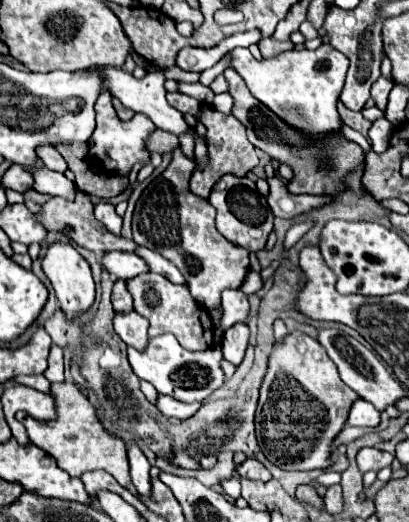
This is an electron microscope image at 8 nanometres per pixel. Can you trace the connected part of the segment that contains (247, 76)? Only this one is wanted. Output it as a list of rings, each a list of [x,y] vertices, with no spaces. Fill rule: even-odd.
[[[322,44],[318,50],[282,52],[262,60],[256,60],[248,48],[236,48],[230,52],[228,68],[236,70],[244,78],[254,98],[264,102],[264,106],[268,106],[282,122],[304,132],[310,142],[316,142],[326,134],[342,132],[336,104],[338,92],[344,86],[348,58],[330,44]]]

